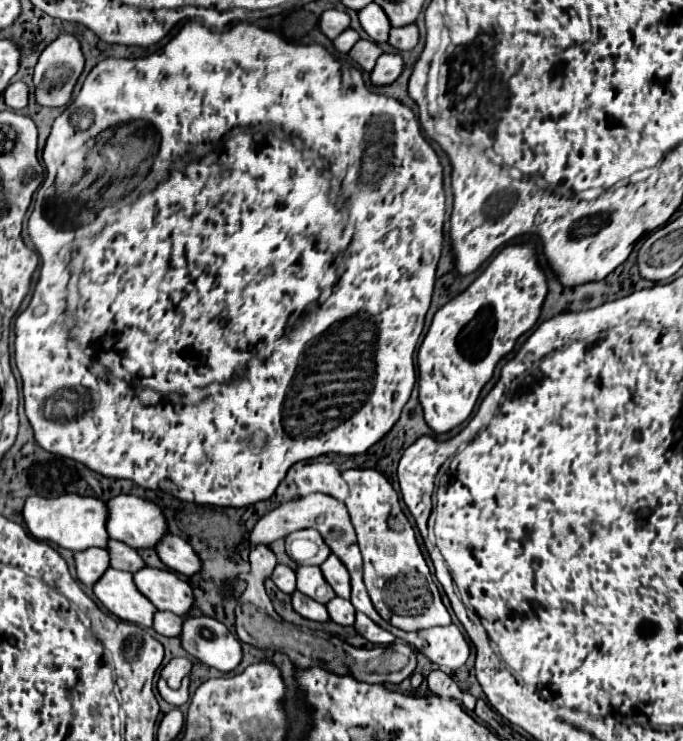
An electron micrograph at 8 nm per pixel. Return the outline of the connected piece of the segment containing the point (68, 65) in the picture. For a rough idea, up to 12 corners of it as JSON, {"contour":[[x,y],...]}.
{"contour":[[61,33],[35,65],[37,103],[65,107],[85,57]]}

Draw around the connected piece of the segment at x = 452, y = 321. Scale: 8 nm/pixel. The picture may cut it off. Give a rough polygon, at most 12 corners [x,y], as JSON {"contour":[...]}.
{"contour":[[535,245],[495,253],[417,353],[435,433],[471,415],[537,323]]}

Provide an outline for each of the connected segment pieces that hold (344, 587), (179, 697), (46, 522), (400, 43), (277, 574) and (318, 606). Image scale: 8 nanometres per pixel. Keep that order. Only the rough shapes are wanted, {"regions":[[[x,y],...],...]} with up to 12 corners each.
{"regions":[[[331,553],[321,565],[327,583],[339,597],[349,599],[349,573]],[[189,677],[181,689],[173,689],[159,679],[157,689],[167,703],[181,707],[189,699]],[[29,497],[33,537],[73,553],[107,549],[107,503]],[[417,25],[391,29],[389,45],[409,51],[419,41]],[[277,565],[271,579],[283,593],[295,591],[295,571]],[[301,591],[293,595],[293,609],[305,619],[329,621],[327,607]]]}

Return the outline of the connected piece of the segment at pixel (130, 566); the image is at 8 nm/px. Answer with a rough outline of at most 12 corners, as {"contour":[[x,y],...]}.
{"contour":[[109,539],[111,567],[135,573],[145,565],[133,547]]}

